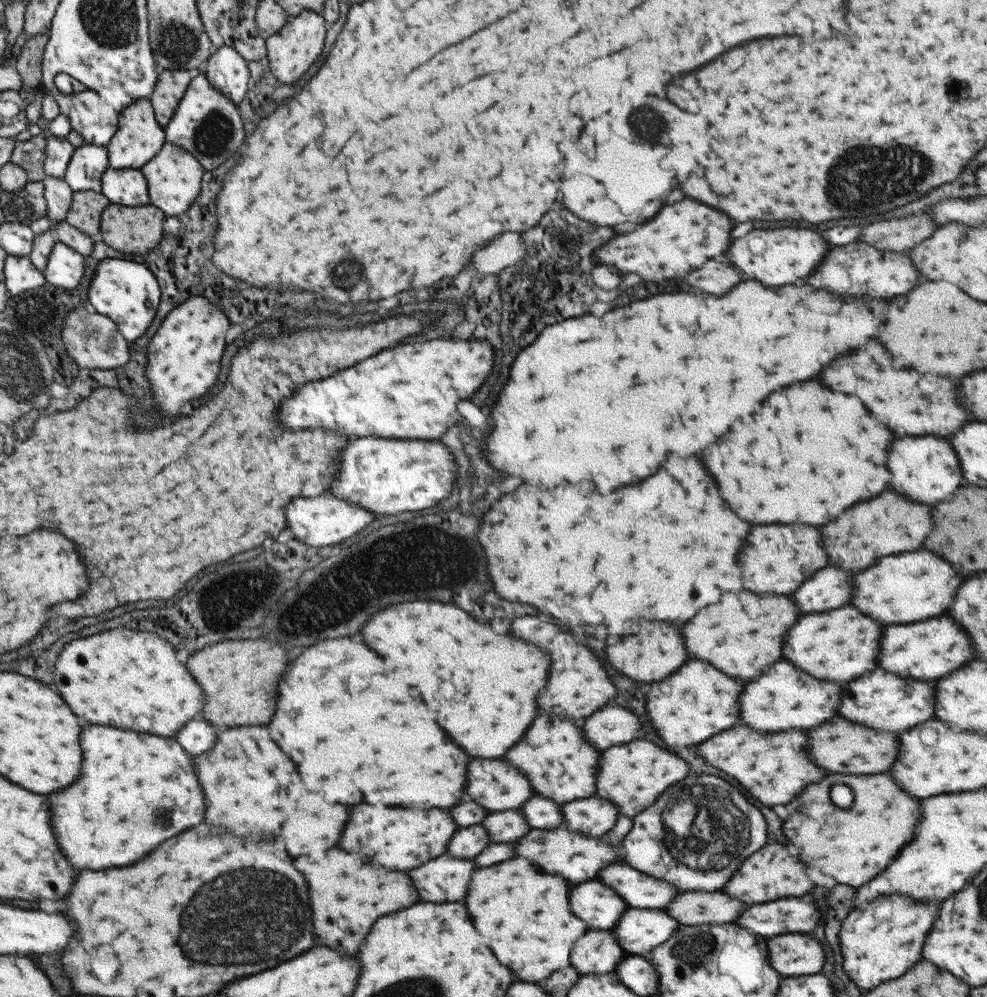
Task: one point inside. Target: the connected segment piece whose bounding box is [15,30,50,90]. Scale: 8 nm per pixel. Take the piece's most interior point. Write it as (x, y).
(29, 65)

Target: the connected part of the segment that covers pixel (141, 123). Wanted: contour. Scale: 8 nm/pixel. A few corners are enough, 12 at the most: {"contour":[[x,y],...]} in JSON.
{"contour":[[148,98],[126,106],[110,169],[140,169],[166,142]]}

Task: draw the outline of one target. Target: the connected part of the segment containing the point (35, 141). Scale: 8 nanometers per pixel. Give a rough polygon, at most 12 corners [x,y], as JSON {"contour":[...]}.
{"contour":[[47,134],[17,141],[11,162],[29,182],[46,178]]}

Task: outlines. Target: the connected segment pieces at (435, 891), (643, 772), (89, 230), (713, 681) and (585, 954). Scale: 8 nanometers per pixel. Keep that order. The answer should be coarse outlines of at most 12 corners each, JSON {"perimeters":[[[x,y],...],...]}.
{"perimeters":[[[444,853],[408,871],[419,901],[462,901],[474,858]],[[648,740],[602,752],[593,796],[635,817],[690,766]],[[73,192],[66,222],[98,234],[110,203],[101,192]],[[690,660],[648,692],[668,746],[732,728],[742,680]],[[612,929],[586,932],[570,950],[581,975],[613,972],[629,954]]]}

